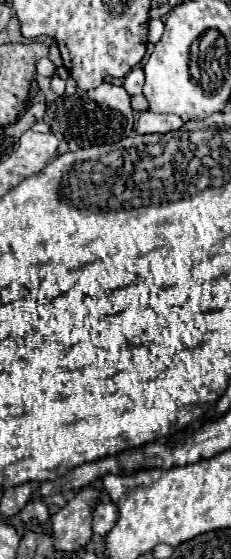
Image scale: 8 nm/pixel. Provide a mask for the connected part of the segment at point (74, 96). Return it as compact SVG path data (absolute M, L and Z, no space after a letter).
M67 78L67 90L55 102L47 106L47 124L53 132L63 134L65 140L75 140L81 148L85 146L101 146L119 142L133 132L133 108L129 104L129 94L123 86L117 84L101 84L93 90L81 92L73 78Z

